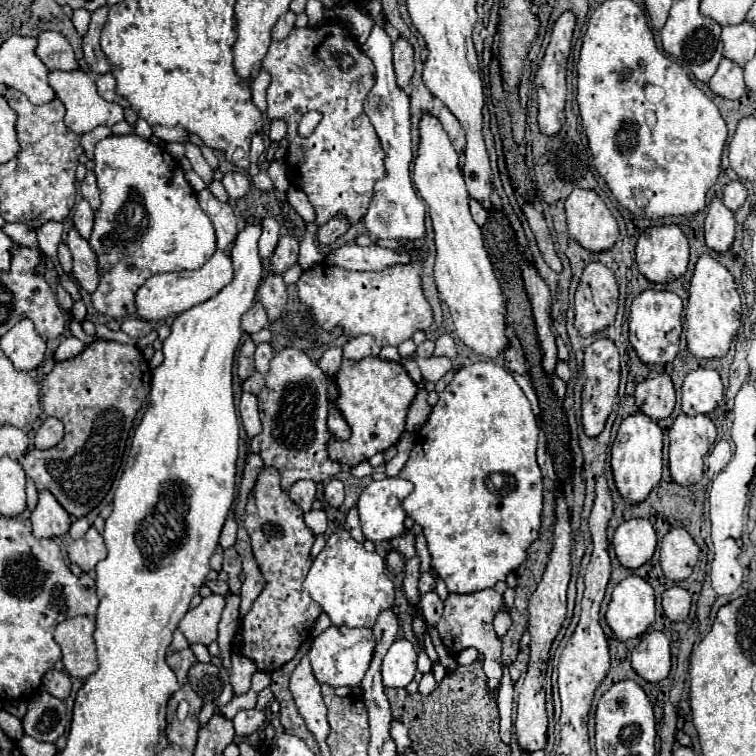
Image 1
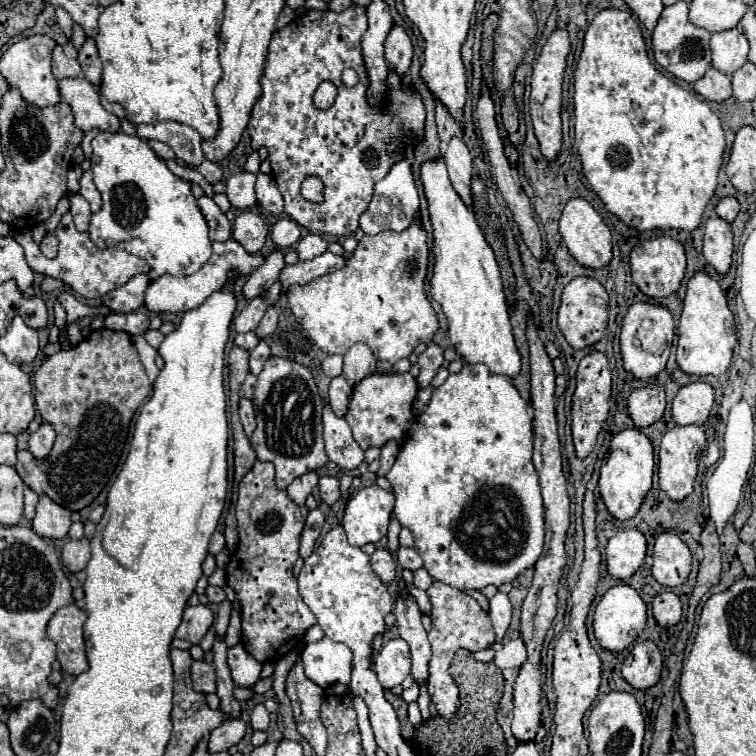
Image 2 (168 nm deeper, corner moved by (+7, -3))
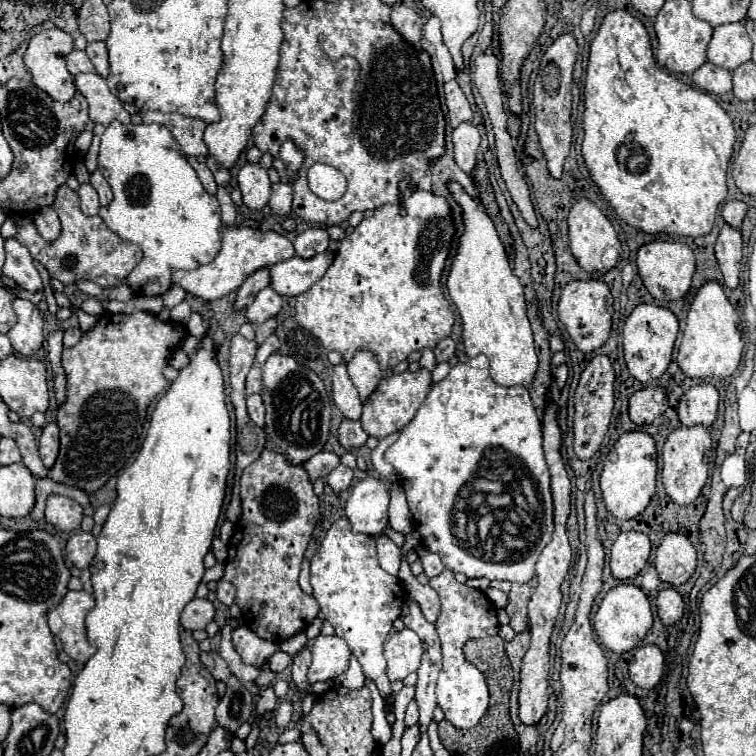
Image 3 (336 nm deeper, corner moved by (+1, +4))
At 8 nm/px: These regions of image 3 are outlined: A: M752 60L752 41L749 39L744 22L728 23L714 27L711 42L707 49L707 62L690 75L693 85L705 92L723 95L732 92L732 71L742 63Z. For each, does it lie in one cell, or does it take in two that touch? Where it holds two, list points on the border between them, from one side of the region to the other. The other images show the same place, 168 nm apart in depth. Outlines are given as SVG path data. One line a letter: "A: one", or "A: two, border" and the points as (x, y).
A: two, border (707, 60), (719, 66), (731, 72)

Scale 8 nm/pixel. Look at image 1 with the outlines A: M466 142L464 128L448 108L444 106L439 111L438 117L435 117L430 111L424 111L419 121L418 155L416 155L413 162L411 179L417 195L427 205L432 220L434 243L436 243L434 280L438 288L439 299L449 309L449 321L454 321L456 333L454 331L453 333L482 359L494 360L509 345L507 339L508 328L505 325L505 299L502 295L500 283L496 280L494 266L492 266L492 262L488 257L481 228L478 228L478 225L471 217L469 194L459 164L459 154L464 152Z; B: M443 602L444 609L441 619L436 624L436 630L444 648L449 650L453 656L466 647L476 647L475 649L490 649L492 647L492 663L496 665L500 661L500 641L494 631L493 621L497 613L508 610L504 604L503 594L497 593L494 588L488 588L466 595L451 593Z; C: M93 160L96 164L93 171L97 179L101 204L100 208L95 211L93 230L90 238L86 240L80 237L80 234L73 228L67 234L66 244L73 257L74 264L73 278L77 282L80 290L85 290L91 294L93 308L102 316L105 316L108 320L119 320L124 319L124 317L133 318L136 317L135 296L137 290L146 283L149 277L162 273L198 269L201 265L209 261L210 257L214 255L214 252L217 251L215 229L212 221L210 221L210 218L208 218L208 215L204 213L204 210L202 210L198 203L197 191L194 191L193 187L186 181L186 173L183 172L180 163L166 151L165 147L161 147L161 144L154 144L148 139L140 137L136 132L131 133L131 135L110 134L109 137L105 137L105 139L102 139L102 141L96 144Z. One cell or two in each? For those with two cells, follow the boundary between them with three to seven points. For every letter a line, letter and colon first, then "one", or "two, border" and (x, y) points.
A: two, border (438, 117), (451, 145), (459, 153)
B: one
C: two, border (87, 239), (87, 243), (96, 258), (98, 275), (97, 284), (91, 293)

